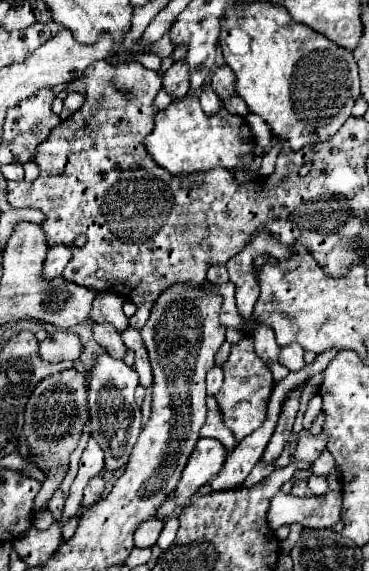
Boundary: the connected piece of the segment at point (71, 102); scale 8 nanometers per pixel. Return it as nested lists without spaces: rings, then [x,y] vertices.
[[[69,93],[69,95],[65,97],[65,105],[63,105],[63,111],[59,113],[59,117],[61,117],[61,119],[71,117],[81,105],[83,105],[83,95],[81,95],[81,93]]]

